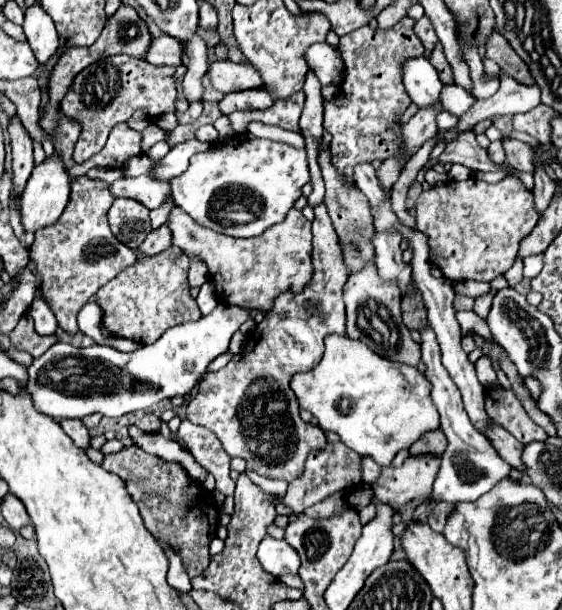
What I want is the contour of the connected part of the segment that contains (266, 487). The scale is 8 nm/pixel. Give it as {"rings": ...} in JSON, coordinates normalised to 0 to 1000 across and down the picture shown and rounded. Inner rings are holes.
{"rings":[[[438,770],[441,782],[448,787],[452,793],[463,798],[468,805],[491,810],[496,813],[507,811],[512,792],[502,787],[486,787],[464,779],[459,779],[456,774]]]}

